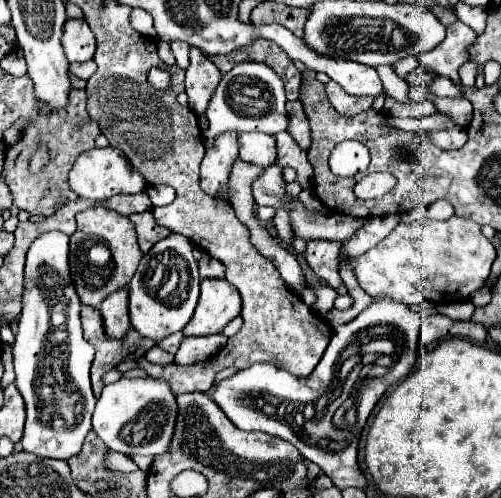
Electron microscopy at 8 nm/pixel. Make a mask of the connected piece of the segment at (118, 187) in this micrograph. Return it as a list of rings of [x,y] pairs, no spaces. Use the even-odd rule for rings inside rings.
[[[94,148],[88,152],[82,152],[78,156],[78,160],[74,162],[70,176],[68,176],[70,188],[86,200],[94,200],[94,202],[102,202],[108,200],[116,194],[138,194],[142,190],[146,190],[146,182],[144,178],[130,166],[130,162],[126,160],[126,156],[122,154],[122,150],[118,148]]]

